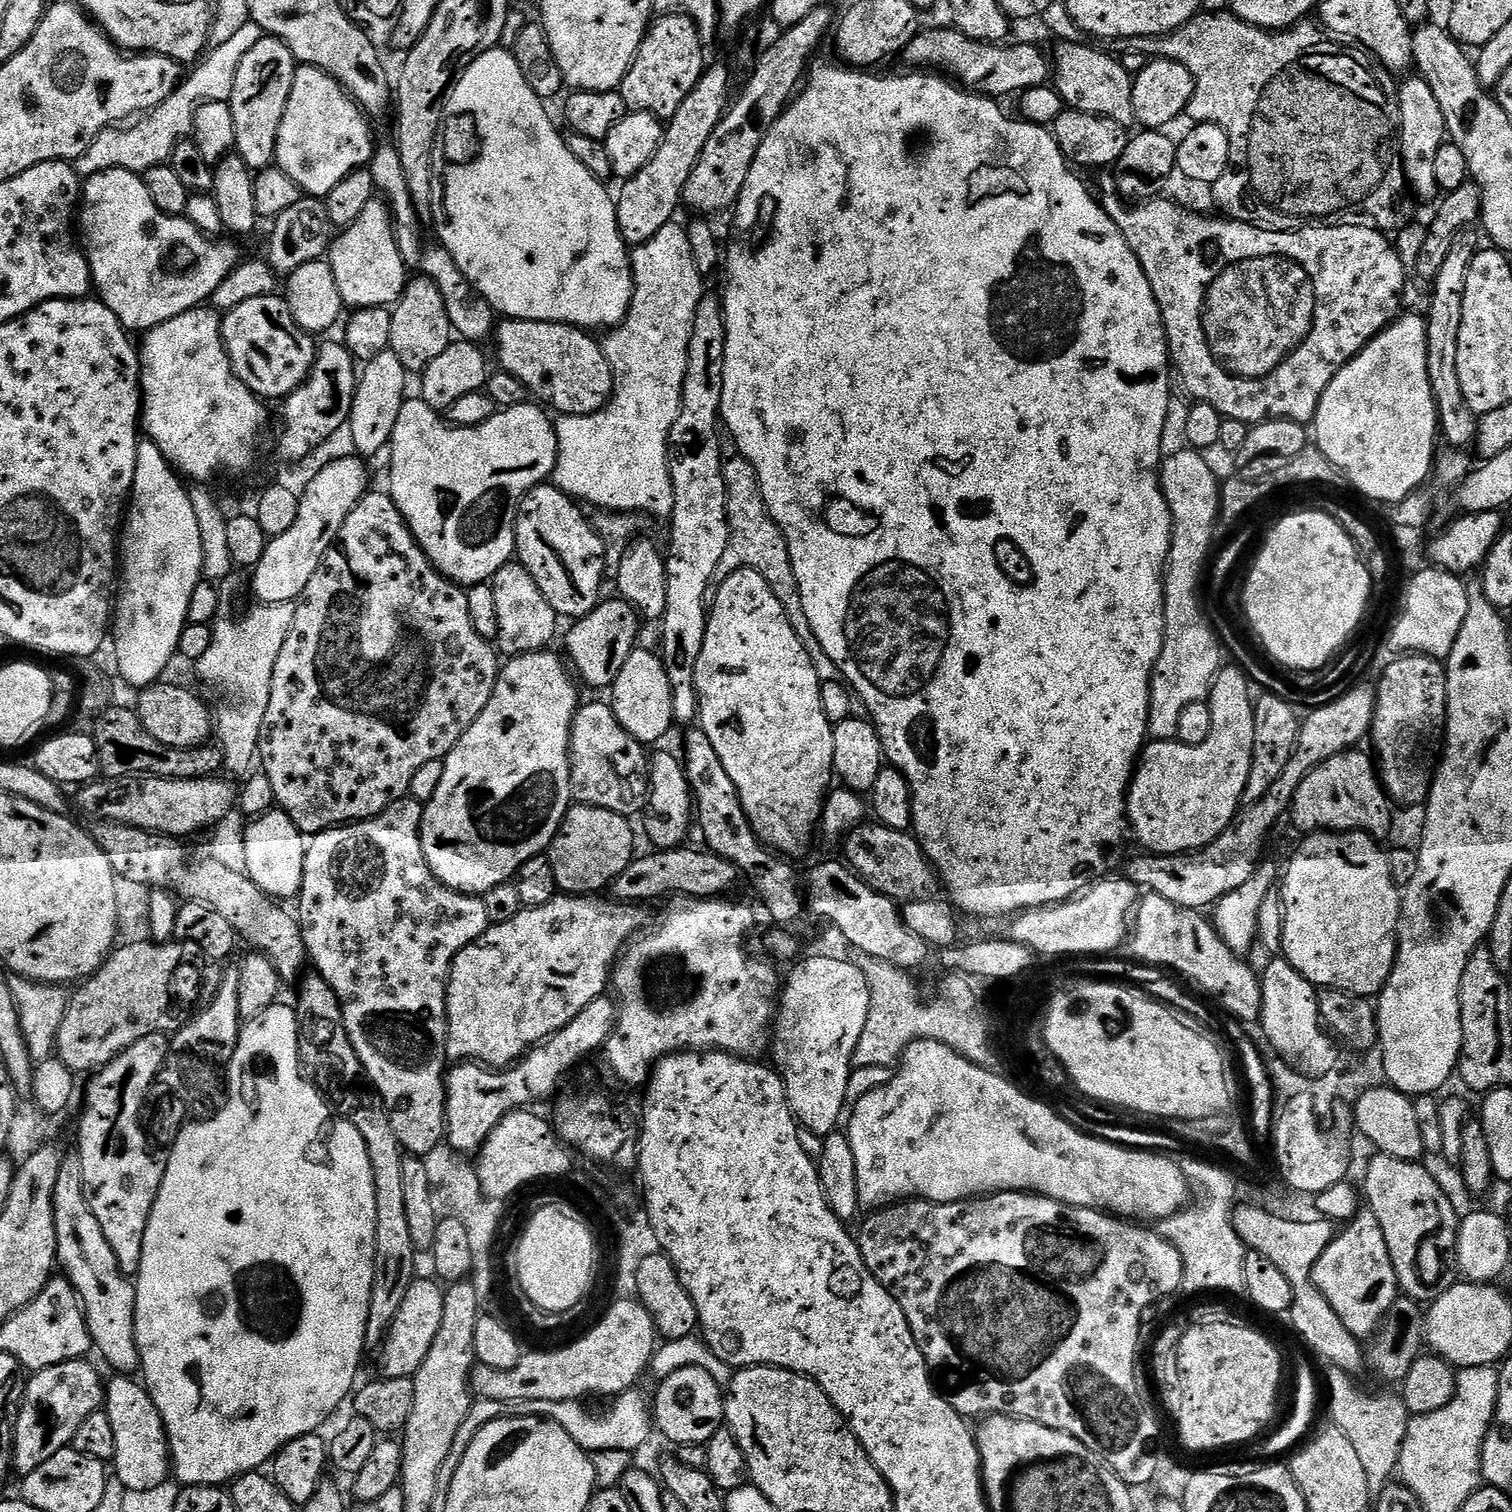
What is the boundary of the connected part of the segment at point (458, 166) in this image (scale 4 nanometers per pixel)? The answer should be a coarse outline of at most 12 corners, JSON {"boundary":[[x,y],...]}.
{"boundary":[[507,47],[462,74],[434,229],[501,317],[611,330],[632,258]]}

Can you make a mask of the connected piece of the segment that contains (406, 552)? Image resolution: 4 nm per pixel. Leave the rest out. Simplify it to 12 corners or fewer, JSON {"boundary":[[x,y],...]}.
{"boundary":[[387,491],[274,664],[262,772],[308,838],[381,816],[502,660]]}

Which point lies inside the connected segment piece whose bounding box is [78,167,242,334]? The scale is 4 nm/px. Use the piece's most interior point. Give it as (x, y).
(149, 267)

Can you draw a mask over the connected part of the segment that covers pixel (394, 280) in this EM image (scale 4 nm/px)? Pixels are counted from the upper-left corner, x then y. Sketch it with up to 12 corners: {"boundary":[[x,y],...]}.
{"boundary":[[373,198],[326,259],[349,309],[404,295],[392,211]]}

